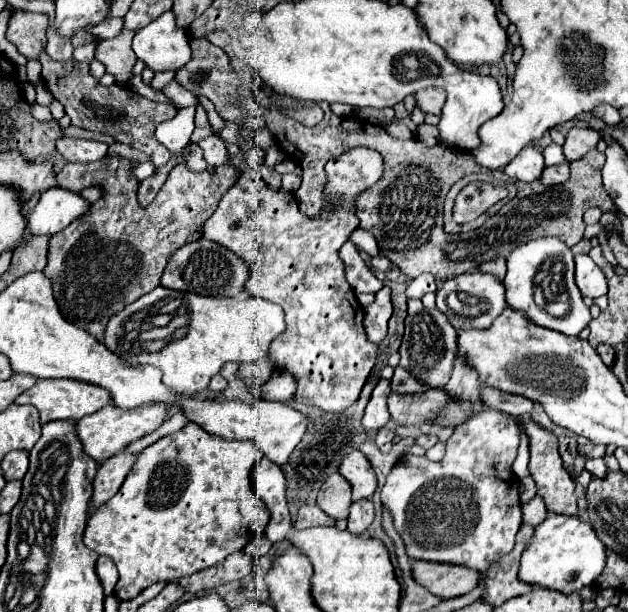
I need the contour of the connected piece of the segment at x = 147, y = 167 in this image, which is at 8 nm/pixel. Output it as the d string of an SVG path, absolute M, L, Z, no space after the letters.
M151 161L138 163L133 169L133 174L137 175L137 178L140 181L153 176L155 172L156 167L153 165Z

